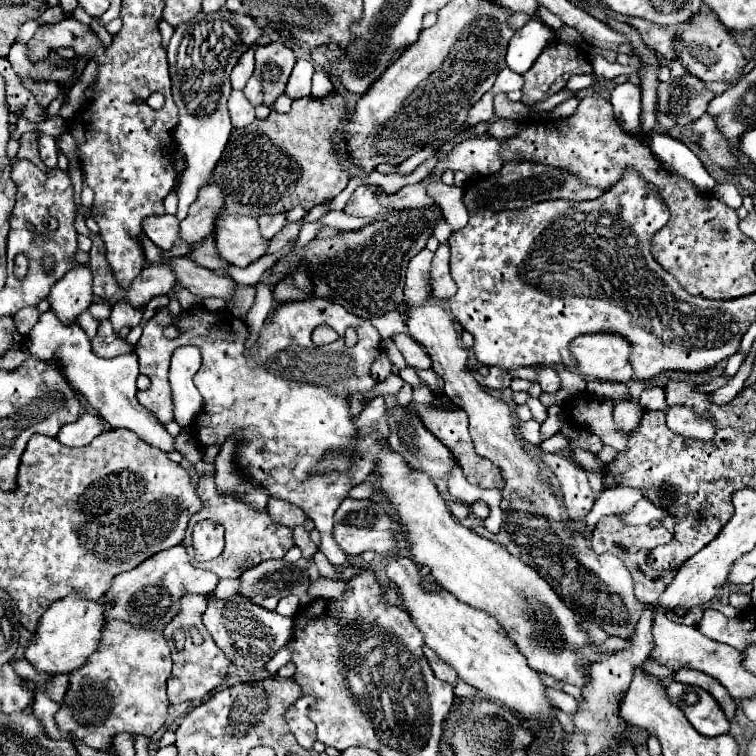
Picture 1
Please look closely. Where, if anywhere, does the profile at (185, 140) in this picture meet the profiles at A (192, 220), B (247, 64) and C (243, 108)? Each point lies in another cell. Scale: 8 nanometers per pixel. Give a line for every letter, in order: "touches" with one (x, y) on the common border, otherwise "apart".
A: touches (195, 199)
B: touches (235, 65)
C: touches (228, 112)

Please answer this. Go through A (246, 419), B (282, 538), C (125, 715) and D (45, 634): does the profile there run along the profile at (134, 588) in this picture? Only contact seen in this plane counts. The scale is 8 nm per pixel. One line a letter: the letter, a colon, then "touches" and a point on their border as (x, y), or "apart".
A: apart
B: touches (187, 554)
C: touches (134, 626)
D: touches (104, 610)

